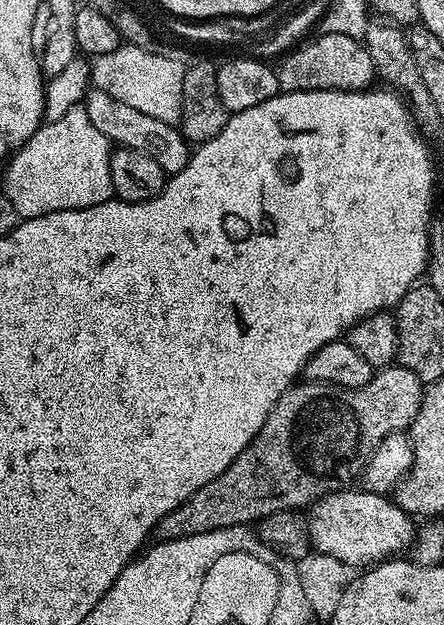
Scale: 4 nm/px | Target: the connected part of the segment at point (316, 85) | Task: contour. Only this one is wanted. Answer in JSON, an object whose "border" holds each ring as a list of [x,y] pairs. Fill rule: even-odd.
{"border":[[[319,33],[316,38],[317,40],[309,39],[307,41],[309,44],[305,48],[297,47],[289,51],[279,61],[281,64],[276,68],[276,77],[280,83],[281,92],[305,92],[306,90],[362,92],[373,87],[377,79],[376,67],[361,41],[343,34],[330,33]]]}

